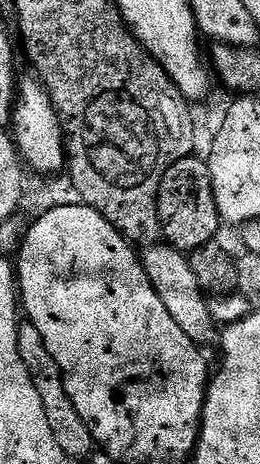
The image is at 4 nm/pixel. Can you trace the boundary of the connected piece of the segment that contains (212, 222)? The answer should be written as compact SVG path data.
M198 155L180 159L164 175L158 188L158 218L162 224L162 237L176 249L193 251L218 237L220 218L216 195L212 189L210 166Z

